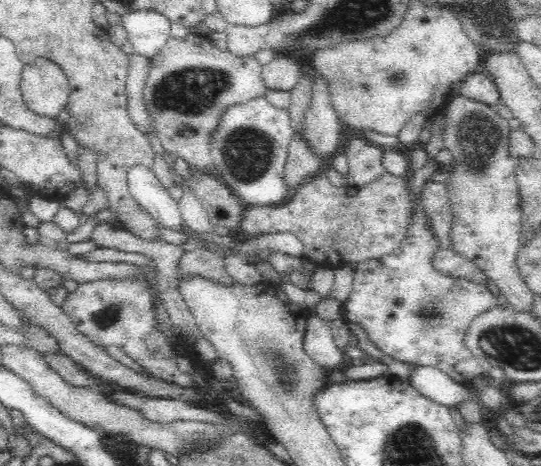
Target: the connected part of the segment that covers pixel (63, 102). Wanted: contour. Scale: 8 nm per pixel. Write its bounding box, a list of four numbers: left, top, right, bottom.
[20,57,70,121]

